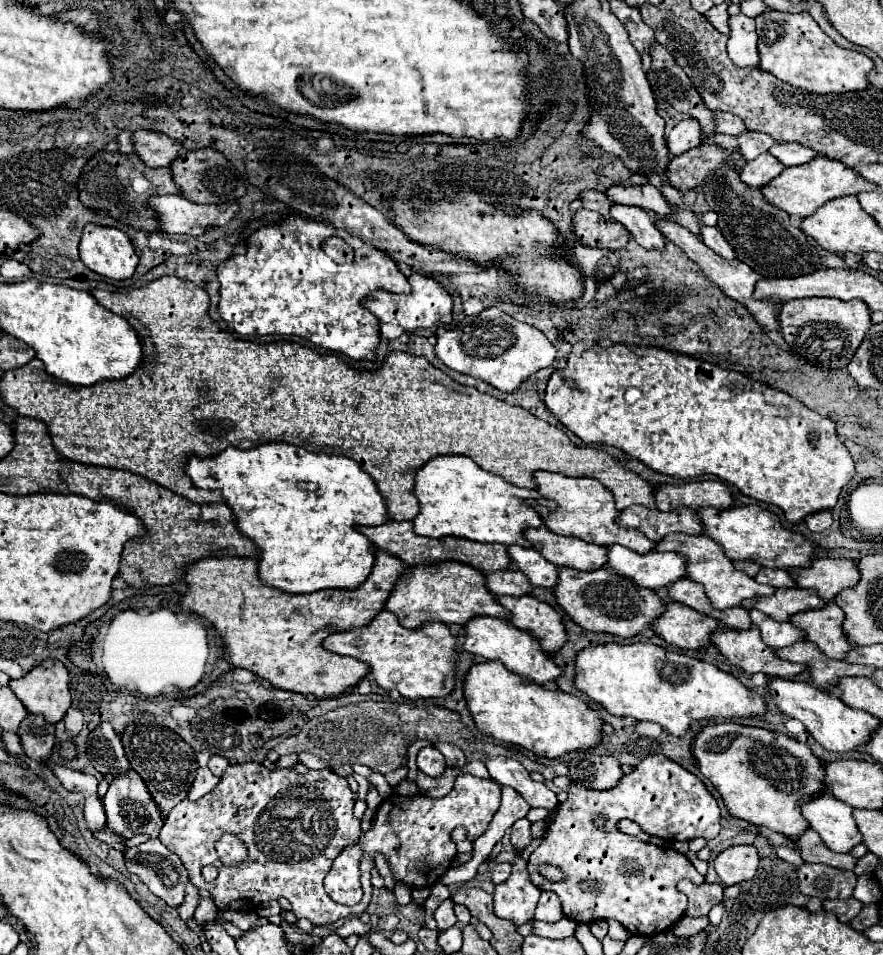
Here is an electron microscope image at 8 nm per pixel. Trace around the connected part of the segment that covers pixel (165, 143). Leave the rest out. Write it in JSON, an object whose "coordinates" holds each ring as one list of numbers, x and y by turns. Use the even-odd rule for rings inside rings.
{"coordinates":[[137,130,133,134,133,140,135,140,135,154,149,168,171,166,173,160,183,152,183,144,163,132]]}

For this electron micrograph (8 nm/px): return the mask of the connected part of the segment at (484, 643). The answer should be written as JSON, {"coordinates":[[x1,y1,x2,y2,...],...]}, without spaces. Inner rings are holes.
{"coordinates":[[475,616,465,624,465,644,463,648,471,654,479,654,483,660,499,660,501,664,505,664,507,670,529,678,537,684,545,684,545,682,553,682,561,670,553,664,553,660,549,660,549,656,539,648,537,640,533,640,531,634,511,626,507,620,501,618,487,618,487,616]]}

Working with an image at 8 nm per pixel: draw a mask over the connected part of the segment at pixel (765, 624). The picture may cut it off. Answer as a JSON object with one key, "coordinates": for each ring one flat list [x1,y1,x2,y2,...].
{"coordinates":[[751,610,749,614,751,614,753,626,761,630,763,642,765,642,769,648,773,648,773,650,791,646,791,644,795,644,797,640,803,638,803,632,801,632,799,628,795,628,793,624,789,624,789,622,771,620,767,614,763,614,763,612,759,612,759,610]]}

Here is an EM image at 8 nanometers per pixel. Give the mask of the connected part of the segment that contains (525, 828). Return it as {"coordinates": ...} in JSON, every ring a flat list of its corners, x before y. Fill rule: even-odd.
{"coordinates":[[527,818,517,820,517,822,511,826,511,844,513,844,513,848,519,850,519,852,523,852,531,842,533,842,531,822,529,822]]}

